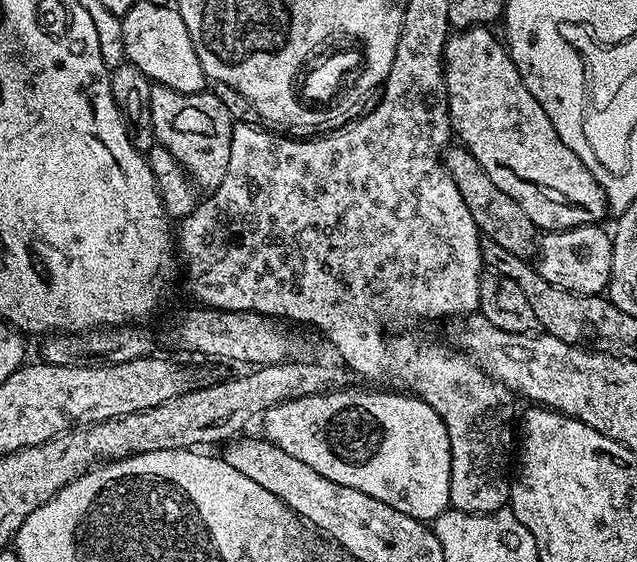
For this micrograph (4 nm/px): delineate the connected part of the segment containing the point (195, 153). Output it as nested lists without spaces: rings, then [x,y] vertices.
[[[153,83],[150,110],[156,140],[166,150],[170,150],[170,154],[174,154],[177,163],[185,168],[189,177],[198,182],[201,180],[202,183],[209,184],[209,186],[220,184],[226,174],[226,165],[230,163],[230,142],[234,127],[234,118],[230,114],[230,110],[226,110],[226,106],[222,106],[220,99],[210,90],[179,92],[165,84]]]

